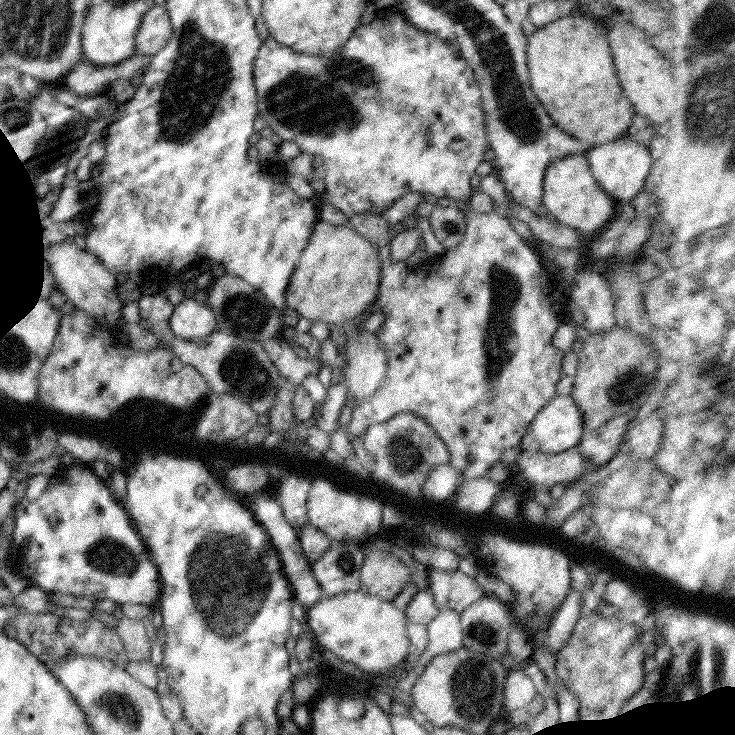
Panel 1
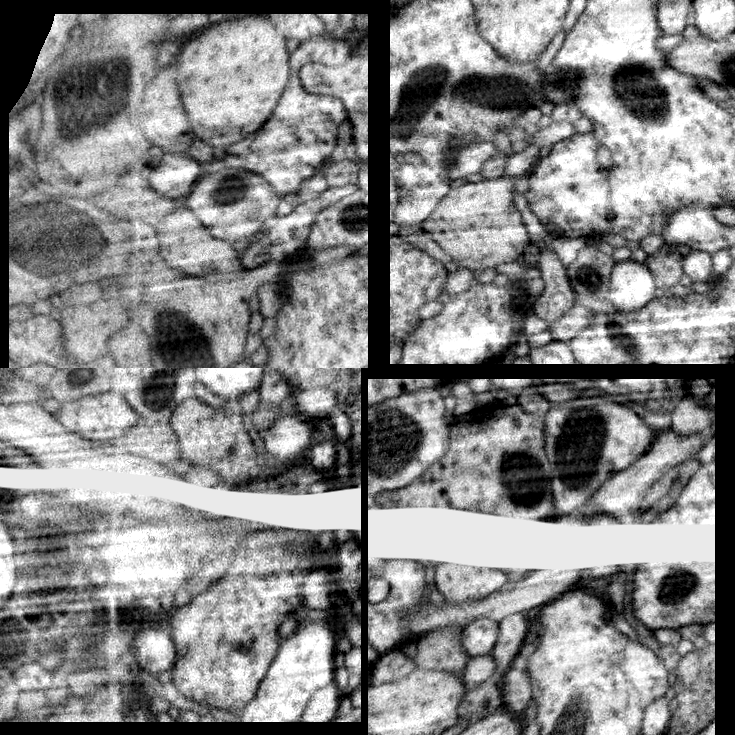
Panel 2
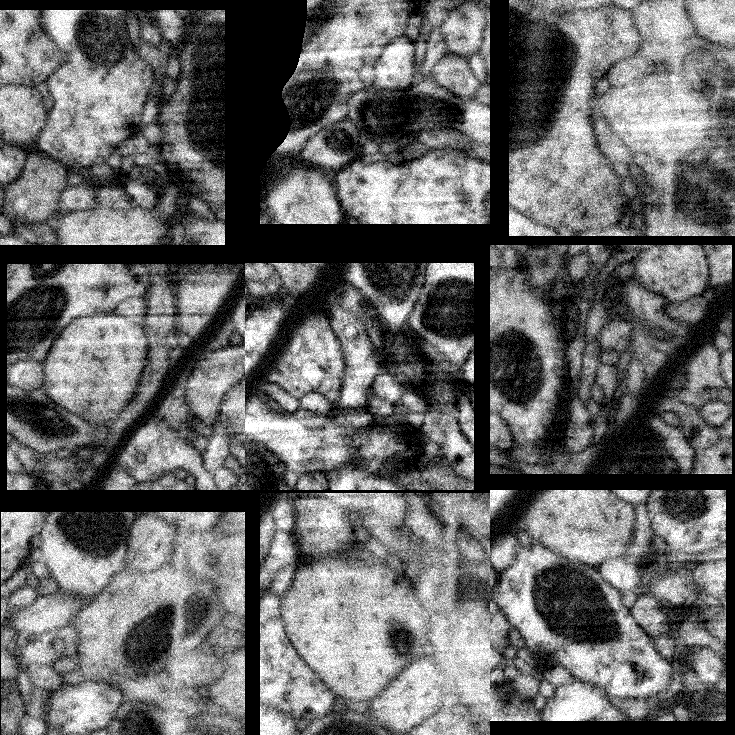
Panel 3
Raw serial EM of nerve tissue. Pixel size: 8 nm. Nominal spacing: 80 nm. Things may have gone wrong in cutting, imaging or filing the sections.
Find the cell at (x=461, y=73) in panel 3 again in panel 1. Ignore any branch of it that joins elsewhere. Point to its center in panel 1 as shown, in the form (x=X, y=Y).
(x=155, y=31)

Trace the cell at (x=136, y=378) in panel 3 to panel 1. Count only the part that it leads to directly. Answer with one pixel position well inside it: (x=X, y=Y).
(x=313, y=3)

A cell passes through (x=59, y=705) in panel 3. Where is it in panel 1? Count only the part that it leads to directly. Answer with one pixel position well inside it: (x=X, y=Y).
(x=559, y=427)

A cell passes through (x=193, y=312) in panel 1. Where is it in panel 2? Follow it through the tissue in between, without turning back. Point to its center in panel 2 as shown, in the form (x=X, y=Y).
(x=632, y=286)

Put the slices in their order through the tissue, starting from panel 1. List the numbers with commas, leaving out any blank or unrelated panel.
1, 2, 3

